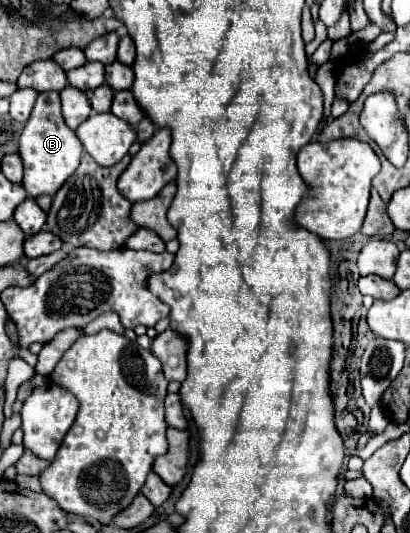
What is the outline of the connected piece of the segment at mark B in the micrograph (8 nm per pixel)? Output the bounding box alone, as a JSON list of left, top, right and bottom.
[20,92,82,198]

